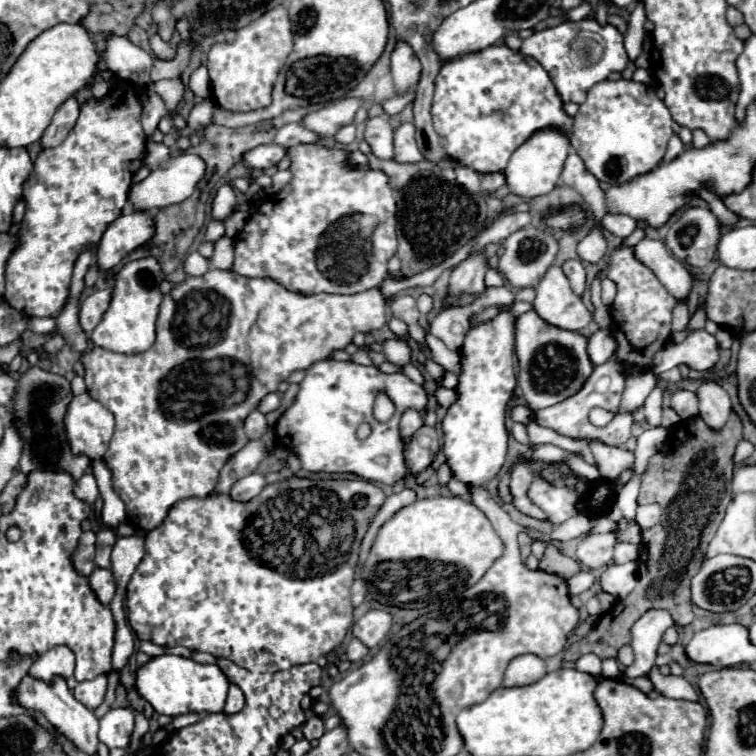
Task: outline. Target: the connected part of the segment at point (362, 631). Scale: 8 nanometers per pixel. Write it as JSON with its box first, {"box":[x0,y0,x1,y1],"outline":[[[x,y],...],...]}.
{"box":[353,611,391,647],"outline":[[[369,611],[353,625],[353,637],[357,637],[365,647],[377,647],[391,629],[391,615],[385,611]]]}

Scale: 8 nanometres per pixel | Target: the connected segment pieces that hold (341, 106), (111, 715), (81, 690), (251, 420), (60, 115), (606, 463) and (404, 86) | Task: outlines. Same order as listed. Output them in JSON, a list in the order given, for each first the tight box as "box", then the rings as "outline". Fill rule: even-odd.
[{"box":[301,99,363,137],"outline":[[[339,99],[325,105],[319,111],[307,115],[301,123],[321,137],[333,137],[343,125],[353,123],[357,109],[363,105],[361,99]]]},{"box":[99,707,135,749],"outline":[[[131,707],[109,709],[109,713],[99,721],[99,741],[103,741],[109,749],[127,747],[133,733],[135,713]]]},{"box":[73,675,107,709],"outline":[[[99,675],[99,677],[91,679],[91,681],[77,683],[73,695],[87,709],[97,709],[105,699],[105,691],[107,691],[107,675]]]},{"box":[245,411,267,439],"outline":[[[251,411],[251,415],[245,419],[245,435],[249,439],[259,439],[267,431],[267,421],[261,411]]]},{"box":[41,97,79,147],"outline":[[[75,97],[67,99],[55,113],[51,125],[45,129],[43,137],[41,137],[41,147],[57,147],[59,143],[63,143],[63,139],[69,135],[71,127],[75,127],[75,121],[79,117],[79,105],[75,101]]]},{"box":[591,443,631,479],"outline":[[[591,443],[591,451],[599,463],[599,473],[603,479],[619,477],[621,471],[631,467],[631,451],[621,447],[607,447],[603,443]]]},{"box":[391,41,421,95],"outline":[[[399,41],[391,53],[391,73],[393,73],[393,83],[399,95],[411,89],[419,81],[421,63],[415,51],[411,51],[411,47],[407,47],[407,43],[403,41]]]}]

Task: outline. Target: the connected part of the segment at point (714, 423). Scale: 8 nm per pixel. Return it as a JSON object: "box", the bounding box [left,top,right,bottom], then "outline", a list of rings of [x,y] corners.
{"box":[699,383,731,427],"outline":[[[701,383],[699,391],[699,417],[707,423],[707,427],[723,427],[731,415],[731,399],[723,387],[717,383]]]}

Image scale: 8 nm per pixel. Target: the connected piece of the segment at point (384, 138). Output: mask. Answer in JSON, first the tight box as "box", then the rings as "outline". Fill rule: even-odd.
{"box":[365,115,393,159],"outline":[[[381,115],[381,117],[367,119],[365,139],[375,157],[379,157],[379,159],[393,157],[393,127],[391,127],[389,117]]]}

